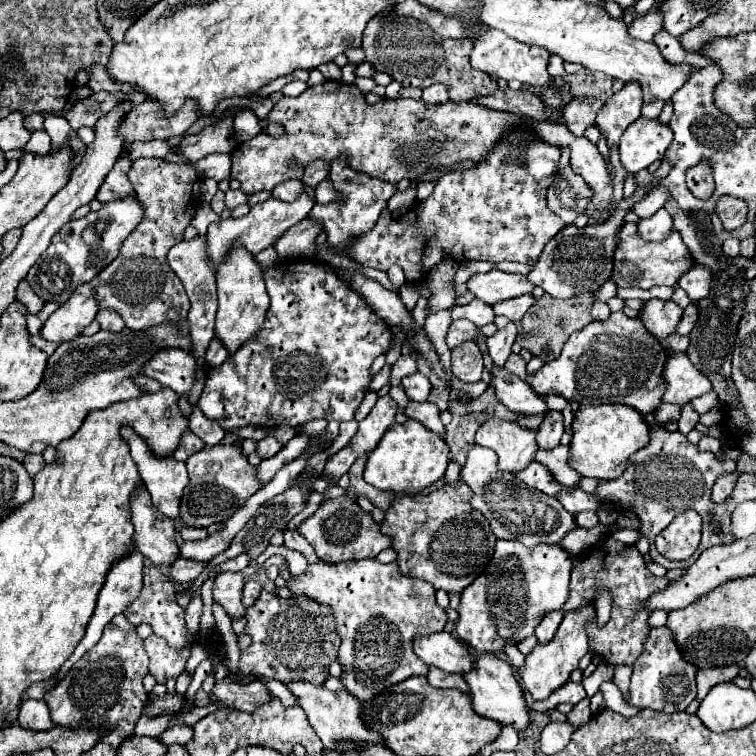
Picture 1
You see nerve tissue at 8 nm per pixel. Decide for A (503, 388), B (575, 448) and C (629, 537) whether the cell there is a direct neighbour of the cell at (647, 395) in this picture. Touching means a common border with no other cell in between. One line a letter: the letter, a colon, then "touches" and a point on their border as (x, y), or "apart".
A: touches (522, 380)
B: touches (616, 403)
C: apart

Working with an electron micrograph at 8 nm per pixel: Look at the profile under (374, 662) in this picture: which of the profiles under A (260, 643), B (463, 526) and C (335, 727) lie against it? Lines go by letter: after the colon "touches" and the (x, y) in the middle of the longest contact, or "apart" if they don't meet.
A: touches (335, 626)
B: touches (414, 577)
C: touches (353, 695)

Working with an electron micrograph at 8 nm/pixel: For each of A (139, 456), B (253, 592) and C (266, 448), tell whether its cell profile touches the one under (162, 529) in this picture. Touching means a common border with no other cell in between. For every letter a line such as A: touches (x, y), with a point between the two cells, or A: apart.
A: touches (155, 506)
B: apart
C: apart

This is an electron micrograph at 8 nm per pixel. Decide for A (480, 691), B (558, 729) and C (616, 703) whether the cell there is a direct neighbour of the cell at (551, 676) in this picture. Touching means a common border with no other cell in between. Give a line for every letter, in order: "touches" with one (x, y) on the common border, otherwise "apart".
A: touches (518, 679)
B: apart
C: apart

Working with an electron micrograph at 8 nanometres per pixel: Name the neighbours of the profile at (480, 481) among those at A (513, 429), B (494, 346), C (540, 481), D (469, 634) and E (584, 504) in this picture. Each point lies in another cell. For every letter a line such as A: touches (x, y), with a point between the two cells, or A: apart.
A: touches (497, 458)
B: apart
C: touches (532, 487)
D: touches (527, 546)
E: touches (564, 507)

